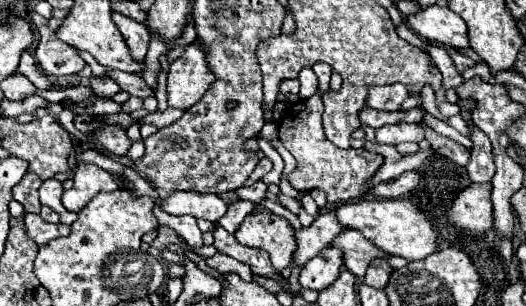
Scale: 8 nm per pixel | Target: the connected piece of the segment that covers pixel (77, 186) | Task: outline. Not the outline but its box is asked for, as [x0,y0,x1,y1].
[63,164,121,212]

